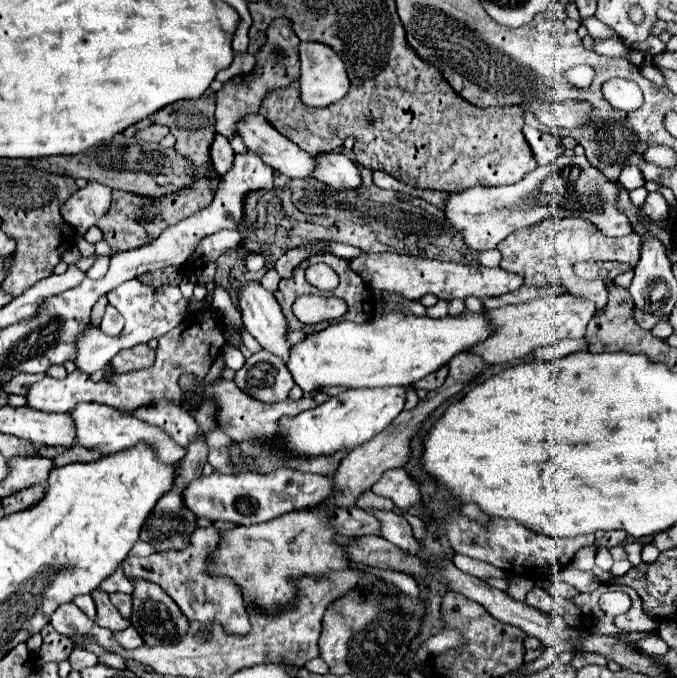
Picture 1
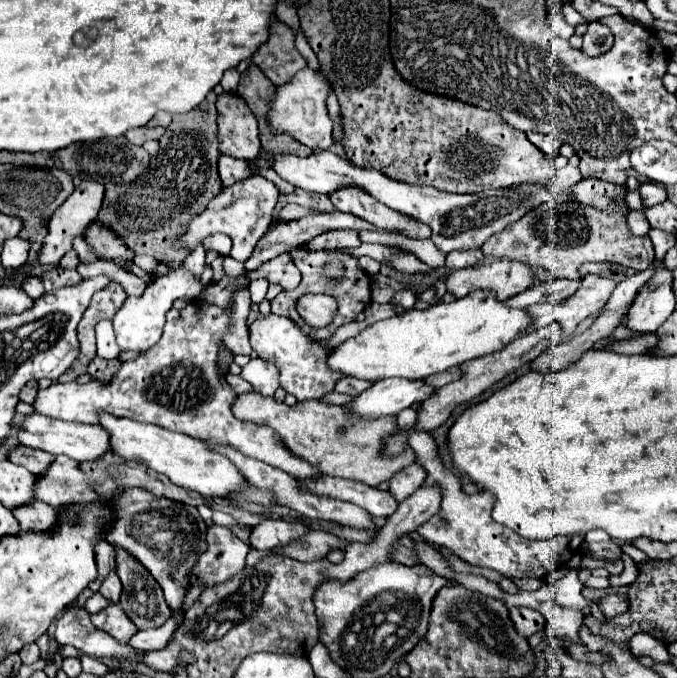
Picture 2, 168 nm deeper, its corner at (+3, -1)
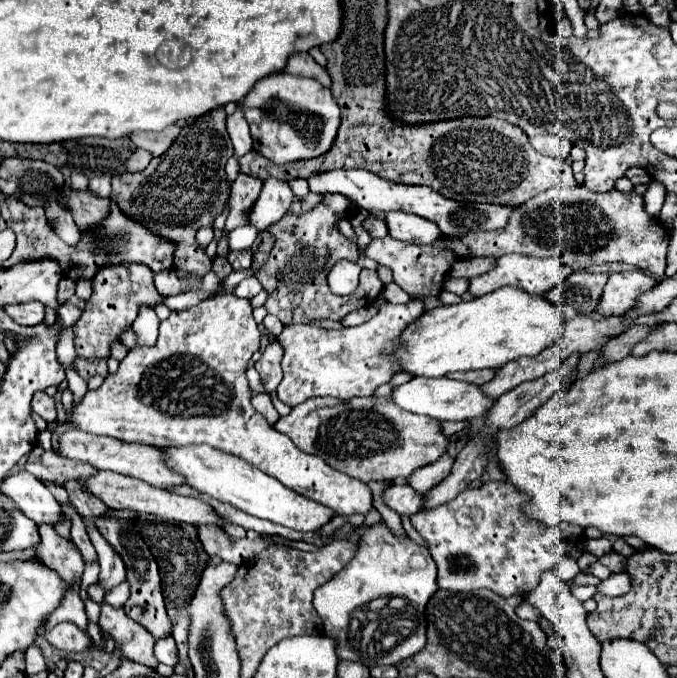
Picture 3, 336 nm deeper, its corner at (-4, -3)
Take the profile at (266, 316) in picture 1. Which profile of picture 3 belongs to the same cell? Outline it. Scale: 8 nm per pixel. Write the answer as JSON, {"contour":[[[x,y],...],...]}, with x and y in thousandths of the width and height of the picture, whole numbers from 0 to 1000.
{"contour":[[[604,444],[598,450],[569,447],[548,473],[516,485],[483,488],[459,479],[421,479],[409,497],[421,512],[415,532],[418,562],[409,571],[409,586],[427,600],[436,600],[459,586],[489,583],[518,588],[551,583],[560,568],[575,565],[578,556],[592,547],[592,538],[583,532],[583,521],[592,515],[592,491],[625,462],[625,444]]]}

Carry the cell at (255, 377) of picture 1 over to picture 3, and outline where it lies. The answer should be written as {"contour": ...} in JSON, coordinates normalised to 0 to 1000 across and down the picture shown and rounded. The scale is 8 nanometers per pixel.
{"contour":[[[400,503],[391,515],[386,529],[377,535],[377,544],[383,547],[388,568],[394,574],[394,580],[406,577],[409,568],[415,565],[415,527],[418,527],[418,512],[412,503]]]}

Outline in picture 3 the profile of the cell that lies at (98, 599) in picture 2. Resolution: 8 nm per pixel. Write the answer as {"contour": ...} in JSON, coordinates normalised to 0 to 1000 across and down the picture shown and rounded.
{"contour":[[[182,857],[176,866],[167,866],[155,875],[155,886],[164,895],[182,895],[182,889],[191,883],[191,860]]]}

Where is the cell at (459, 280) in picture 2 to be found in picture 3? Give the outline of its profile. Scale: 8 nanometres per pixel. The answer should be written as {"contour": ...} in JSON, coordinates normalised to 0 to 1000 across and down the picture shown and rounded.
{"contour":[[[755,373],[755,376],[743,376],[737,379],[734,385],[734,394],[725,397],[722,403],[716,406],[708,406],[702,412],[696,412],[696,423],[693,429],[708,438],[708,435],[716,435],[716,432],[725,432],[737,423],[746,423],[746,420],[755,420],[755,423],[770,423],[775,429],[781,429],[784,435],[802,435],[805,429],[811,429],[814,423],[820,423],[823,417],[829,417],[835,409],[840,409],[846,403],[843,394],[838,394],[835,388],[829,388],[823,379],[808,379],[808,382],[793,382],[793,379],[775,379],[775,376],[764,376],[764,373]]]}

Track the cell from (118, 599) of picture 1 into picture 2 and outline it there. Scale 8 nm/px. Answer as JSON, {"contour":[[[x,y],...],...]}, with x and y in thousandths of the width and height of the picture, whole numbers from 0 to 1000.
{"contour":[[[162,845],[148,866],[148,875],[162,886],[162,889],[174,889],[177,886],[177,854],[171,851],[171,845]]]}

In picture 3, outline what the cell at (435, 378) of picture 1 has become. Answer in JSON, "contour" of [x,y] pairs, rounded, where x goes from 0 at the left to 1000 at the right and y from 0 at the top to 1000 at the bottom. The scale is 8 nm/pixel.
{"contour":[[[693,547],[693,550],[669,550],[663,556],[678,559],[678,562],[693,562],[693,565],[705,565],[705,568],[716,568],[728,559],[731,547]]]}

